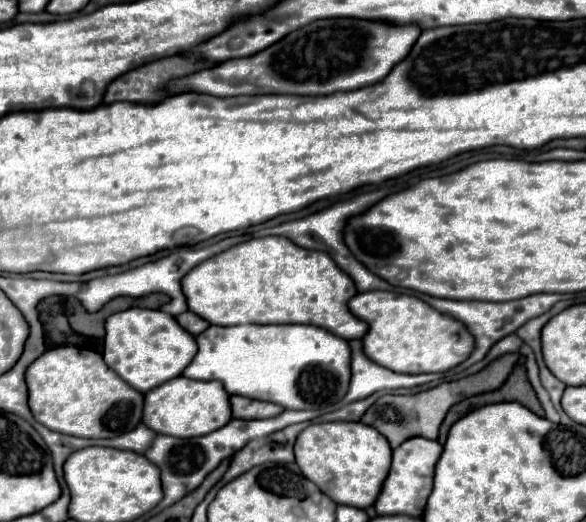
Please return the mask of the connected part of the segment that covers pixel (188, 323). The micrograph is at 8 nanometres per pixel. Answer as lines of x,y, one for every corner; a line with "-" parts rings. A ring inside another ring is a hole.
185,312
185,314
177,316
177,322
179,322
187,332
191,332
193,336
201,334
201,332
209,326
207,320
203,320
201,316
197,316
197,314
193,314
193,312

